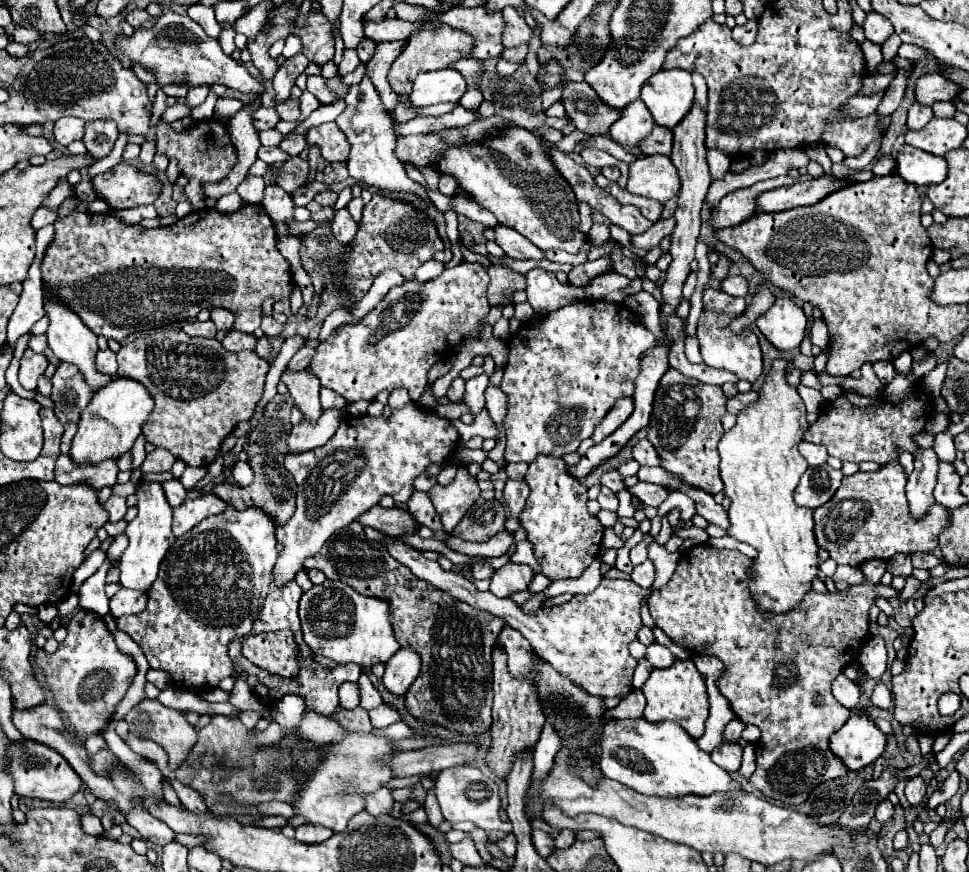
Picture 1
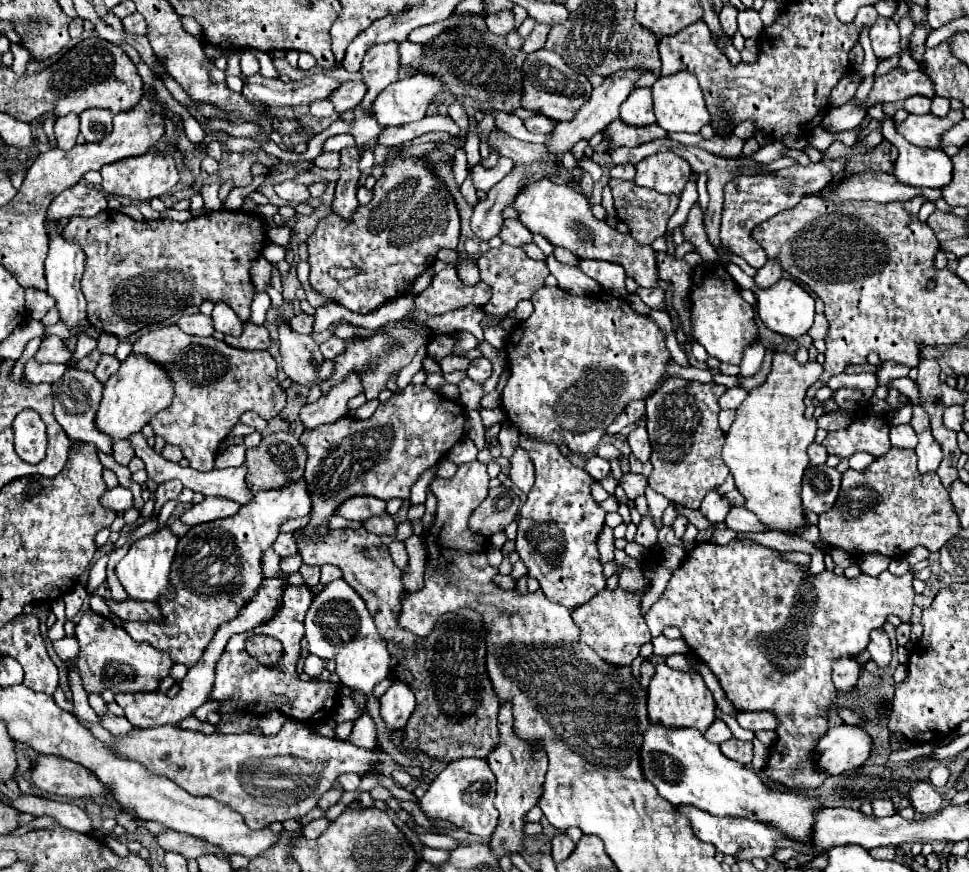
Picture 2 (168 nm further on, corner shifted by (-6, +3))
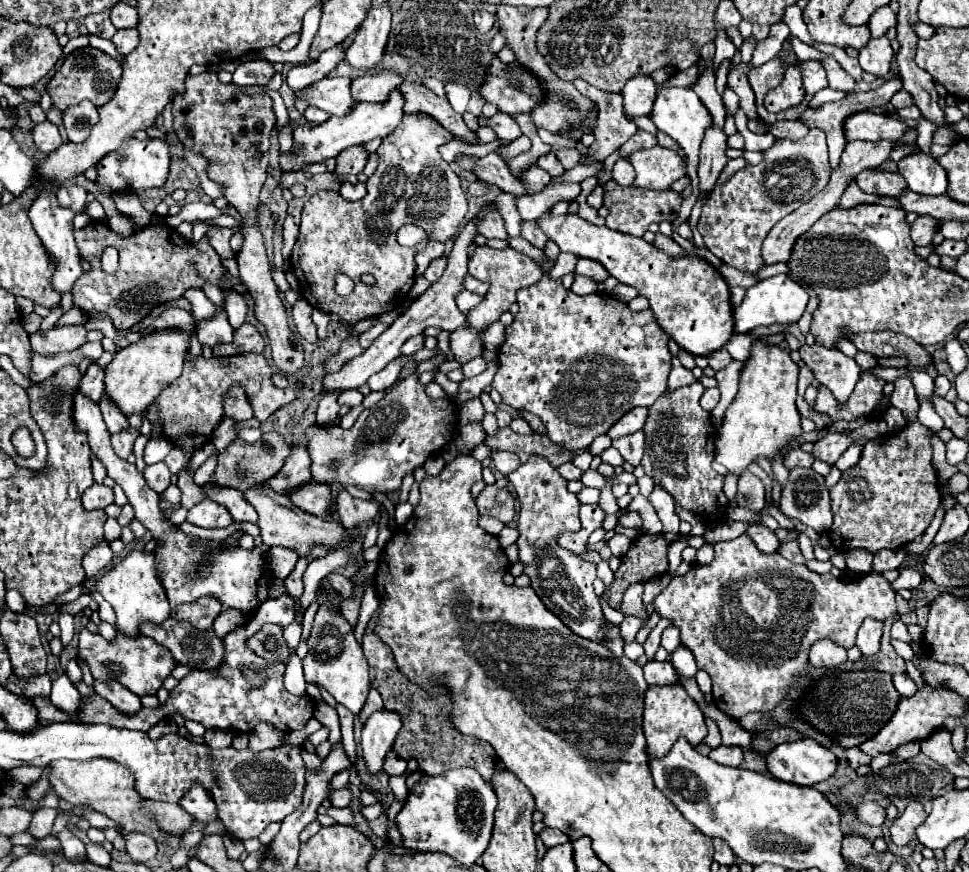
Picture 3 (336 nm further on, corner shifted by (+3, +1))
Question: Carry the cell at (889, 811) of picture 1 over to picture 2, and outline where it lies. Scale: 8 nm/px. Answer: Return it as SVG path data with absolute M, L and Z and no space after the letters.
M882 798L882 800L874 800L874 802L872 802L872 812L874 812L876 818L884 818L884 816L896 814L896 808L894 808L892 800Z

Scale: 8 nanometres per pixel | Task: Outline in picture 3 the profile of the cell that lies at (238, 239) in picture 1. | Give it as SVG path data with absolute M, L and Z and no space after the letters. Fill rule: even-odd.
M93 220L85 228L75 230L75 242L81 258L91 264L91 270L83 272L75 280L73 304L89 318L107 314L115 330L131 330L137 322L149 316L155 306L181 298L189 288L201 290L203 284L221 286L227 278L227 268L209 244L207 236L199 242L189 242L165 222L153 222L123 238L113 232L107 222ZM107 246L115 246L119 250L119 270L115 274L105 274L101 270L99 260Z

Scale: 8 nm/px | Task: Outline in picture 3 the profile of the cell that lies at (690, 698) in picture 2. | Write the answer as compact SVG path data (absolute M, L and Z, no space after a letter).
M675 682L667 686L649 686L645 692L645 712L643 712L643 732L647 738L647 752L655 756L665 756L667 748L675 744L679 736L685 736L693 746L701 744L707 736L705 716L697 702L685 692L685 688Z

